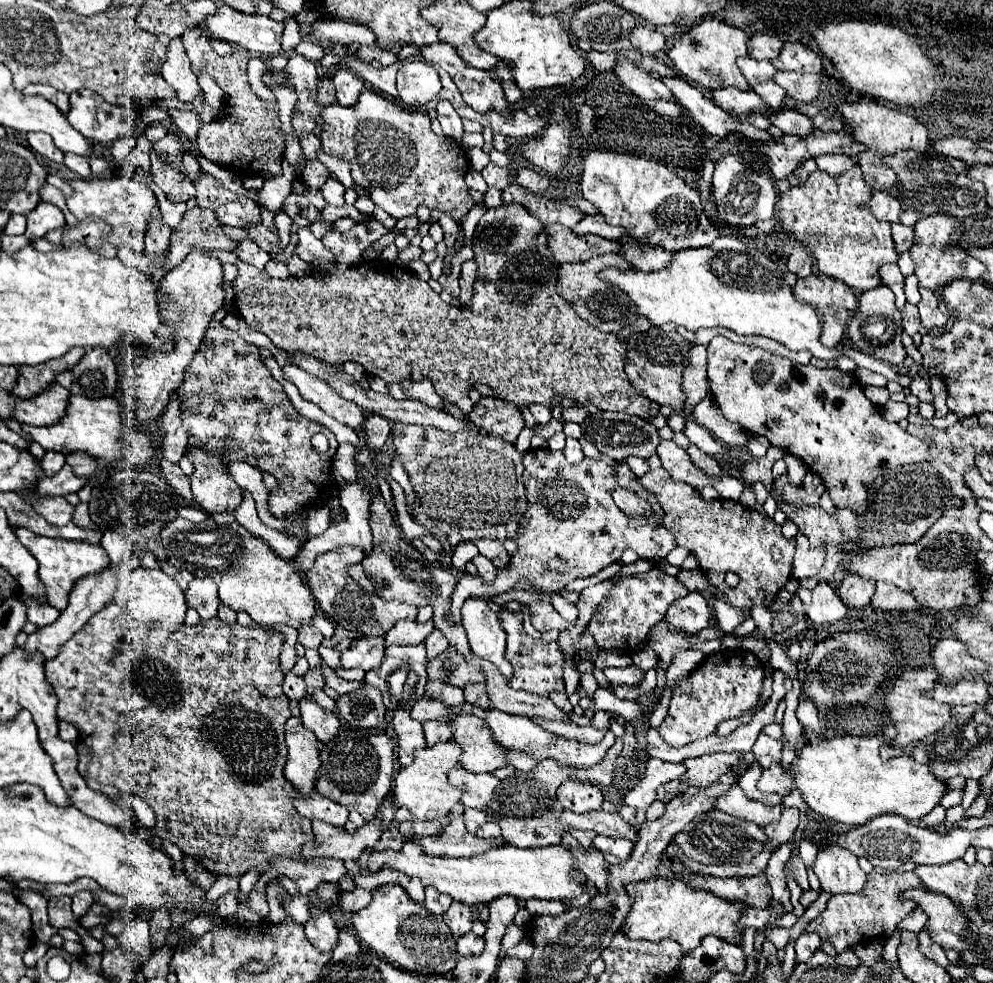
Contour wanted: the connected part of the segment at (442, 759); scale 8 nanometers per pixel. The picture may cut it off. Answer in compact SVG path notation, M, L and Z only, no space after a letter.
M454 740L436 744L426 750L418 750L418 754L414 754L414 764L400 768L400 772L394 778L394 802L398 806L406 806L410 814L418 820L434 820L436 816L450 812L456 804L460 804L460 798L464 794L462 788L450 786L448 780L448 772L460 764L460 754L462 748Z

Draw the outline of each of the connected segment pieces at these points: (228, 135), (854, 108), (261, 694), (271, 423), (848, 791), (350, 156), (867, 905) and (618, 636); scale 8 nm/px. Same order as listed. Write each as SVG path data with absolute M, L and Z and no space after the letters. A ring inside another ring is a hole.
M192 26L182 34L186 54L192 62L192 70L194 72L206 70L210 76L214 76L218 86L226 92L228 104L230 104L230 106L226 106L226 112L222 118L204 124L198 130L196 142L198 142L202 156L208 158L210 162L236 170L247 166L251 175L257 175L260 172L270 172L272 176L280 174L282 172L280 164L282 164L282 156L284 156L284 138L282 138L282 130L280 130L280 120L278 120L278 112L266 110L260 104L258 96L250 90L250 84L246 78L246 62L250 58L250 52L240 48L232 56L220 58L214 52L208 39L206 32L200 26Z
M874 100L868 102L854 102L854 104L842 104L838 108L838 114L842 114L844 122L850 124L852 128L852 136L858 138L858 142L866 144L866 150L858 156L858 164L862 166L862 172L866 172L866 178L870 178L870 182L874 180L876 190L884 190L896 198L902 196L902 186L898 182L898 176L894 174L894 170L890 166L886 166L882 160L886 156L892 156L900 150L920 150L926 152L932 144L926 126L922 126L916 118L900 112L900 110L892 110L884 104L878 104Z
M110 602L102 608L102 636L100 630L94 630L94 624L88 622L84 630L80 630L72 640L68 640L58 650L58 658L52 658L44 664L46 680L54 688L58 698L58 718L76 724L82 732L88 750L92 752L92 762L88 766L90 778L98 780L100 784L112 784L124 794L136 794L150 804L156 812L156 836L162 840L170 840L176 844L186 856L192 856L202 868L216 876L242 876L248 870L266 872L270 870L270 862L276 856L286 856L290 860L304 860L302 848L308 840L314 840L312 826L308 818L302 818L296 808L292 806L292 798L296 796L294 786L284 778L282 766L286 764L286 742L284 742L284 724L290 718L288 710L288 696L282 692L284 674L280 670L280 652L284 646L284 636L280 632L268 630L262 624L256 626L240 626L228 624L220 618L202 620L196 626L180 626L172 632L166 642L158 642L152 636L152 628L148 624L136 622L134 618L126 618L126 608Z
M212 320L206 330L200 348L186 368L178 398L182 400L184 426L192 436L190 456L196 468L190 474L192 494L206 512L232 512L240 504L240 488L228 474L228 464L238 460L270 472L282 482L282 490L268 498L272 516L298 510L306 502L310 506L321 505L328 496L328 488L334 488L330 476L332 456L338 448L334 434L326 426L300 416L284 388L270 376L258 346L246 342L220 322ZM316 432L324 432L330 440L330 448L324 454L316 452L310 444Z
M836 736L830 740L804 744L796 764L764 770L758 788L760 792L778 792L786 796L790 790L800 790L804 802L824 818L862 826L882 814L898 814L910 822L918 822L946 794L946 784L934 776L928 764L916 762L912 756L882 758L880 750L890 746L886 736Z
M362 90L356 106L344 108L340 104L330 104L324 108L322 116L324 116L324 132L322 132L324 150L350 162L354 182L366 188L370 192L370 200L382 210L386 210L392 218L400 220L406 216L416 216L418 206L426 206L430 210L450 214L456 222L460 222L476 206L464 182L466 170L470 168L464 146L452 138L436 136L430 128L430 118L424 110L398 108L386 98L378 96L376 92Z
M872 870L868 874L866 890L862 894L844 894L844 896L832 896L826 904L826 910L812 920L806 930L820 934L822 940L830 940L836 952L844 952L848 948L854 948L862 942L868 942L872 938L884 938L896 930L902 918L910 914L910 910L916 908L916 902L904 900L902 894L910 888L926 888L914 872L888 872L878 874Z
M652 568L646 574L636 574L628 578L618 578L616 586L610 590L610 596L602 602L600 610L592 616L588 624L588 632L594 636L598 648L612 650L612 648L636 648L636 644L642 644L648 640L650 630L662 622L666 608L690 594L690 590L676 580L674 576L668 576L666 572Z

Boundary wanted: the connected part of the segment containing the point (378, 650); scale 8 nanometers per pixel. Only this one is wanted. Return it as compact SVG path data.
M384 636L360 638L340 656L344 668L362 668L364 672L378 670L382 658L384 658Z

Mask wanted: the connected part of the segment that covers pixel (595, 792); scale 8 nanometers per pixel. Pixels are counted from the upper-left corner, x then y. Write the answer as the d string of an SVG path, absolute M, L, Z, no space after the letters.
M566 780L558 788L558 800L562 808L580 814L580 812L590 812L590 810L600 810L604 796L602 796L602 790L590 782Z

